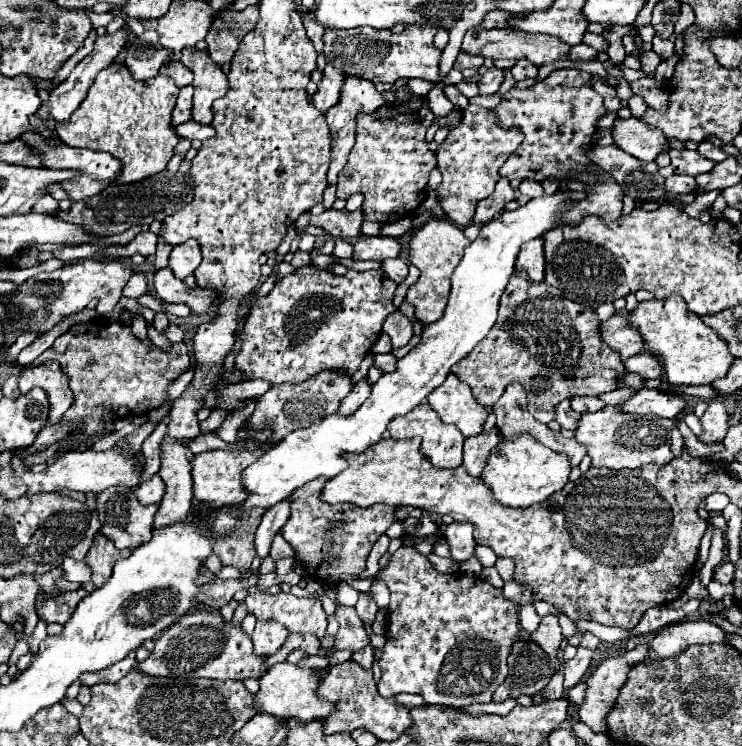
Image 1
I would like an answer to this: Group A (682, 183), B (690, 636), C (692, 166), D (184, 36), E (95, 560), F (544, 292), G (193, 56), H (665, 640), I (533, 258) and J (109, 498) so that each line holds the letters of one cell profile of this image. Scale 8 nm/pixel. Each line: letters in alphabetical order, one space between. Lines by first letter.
A
B H
C
D
E
F
G
I
J

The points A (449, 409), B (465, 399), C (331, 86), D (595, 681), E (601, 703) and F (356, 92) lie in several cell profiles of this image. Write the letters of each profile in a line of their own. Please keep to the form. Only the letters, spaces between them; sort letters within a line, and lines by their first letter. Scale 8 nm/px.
A B
C
D E
F

